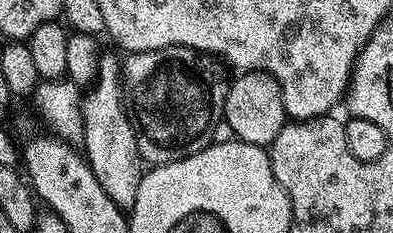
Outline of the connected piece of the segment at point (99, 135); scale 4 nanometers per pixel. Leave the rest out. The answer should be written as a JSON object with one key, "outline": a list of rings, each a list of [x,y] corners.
{"outline":[[[98,57],[98,74],[94,83],[81,97],[83,128],[80,139],[86,143],[84,155],[90,164],[96,182],[100,182],[104,194],[116,202],[123,210],[133,208],[136,202],[136,190],[144,175],[144,161],[138,149],[138,132],[136,131],[124,103],[122,94],[122,60],[119,57]]]}

